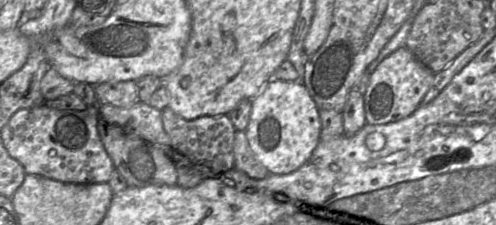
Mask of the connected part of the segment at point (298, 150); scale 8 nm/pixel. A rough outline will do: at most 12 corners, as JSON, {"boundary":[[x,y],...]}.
{"boundary":[[273,78],[245,133],[268,172],[288,174],[321,140],[302,81]]}

